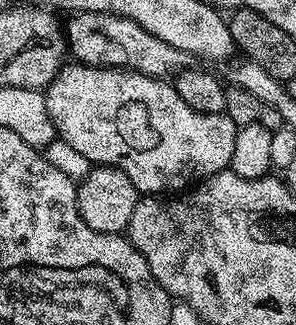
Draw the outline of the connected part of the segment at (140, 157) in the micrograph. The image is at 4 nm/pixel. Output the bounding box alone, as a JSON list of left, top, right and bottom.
[44,61,238,196]

